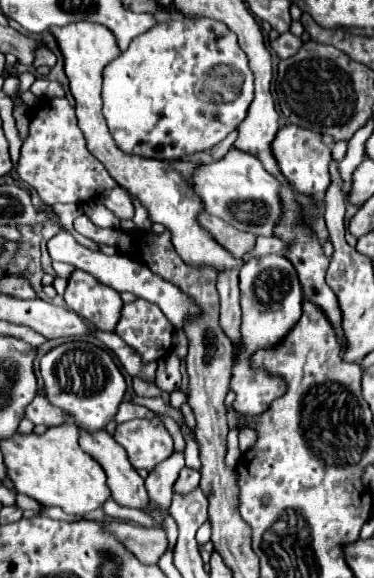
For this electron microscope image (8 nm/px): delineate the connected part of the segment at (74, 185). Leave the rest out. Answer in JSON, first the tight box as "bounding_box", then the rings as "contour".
{"bounding_box":[16,96,118,206],"contour":[[[66,96],[50,98],[32,110],[28,136],[22,144],[16,172],[18,178],[32,186],[38,192],[40,200],[48,206],[54,206],[58,202],[86,204],[100,198],[100,192],[118,186],[104,164],[88,152],[86,140],[78,128],[74,108],[70,106]]]}

